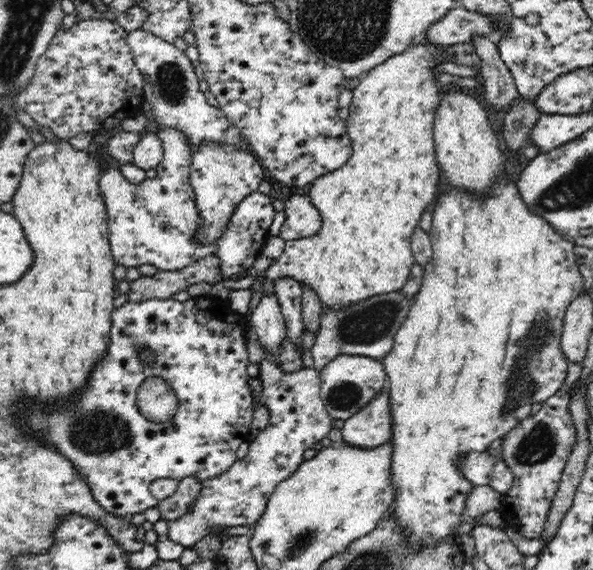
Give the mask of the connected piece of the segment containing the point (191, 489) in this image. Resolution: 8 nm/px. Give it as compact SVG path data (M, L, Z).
M196 477L183 478L178 481L177 490L159 502L161 518L168 521L178 520L191 511L201 491L201 484Z

